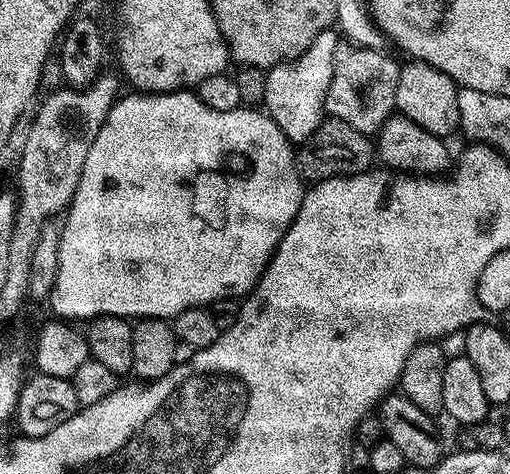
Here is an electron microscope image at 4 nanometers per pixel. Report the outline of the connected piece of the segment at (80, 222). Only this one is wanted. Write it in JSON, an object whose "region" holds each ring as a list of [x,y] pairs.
{"region":[[[187,89],[166,93],[131,93],[128,99],[120,98],[111,106],[101,129],[97,129],[97,137],[93,137],[93,145],[89,145],[89,157],[85,157],[75,195],[65,211],[67,220],[62,220],[61,223],[59,272],[51,291],[49,306],[59,314],[56,316],[67,321],[90,321],[96,315],[147,316],[167,321],[190,307],[206,308],[218,299],[246,296],[259,282],[263,270],[271,264],[279,242],[283,240],[301,209],[304,194],[305,180],[299,173],[297,155],[291,140],[285,137],[285,133],[281,133],[270,115],[262,110],[209,109],[209,105],[200,101],[198,94]]]}

